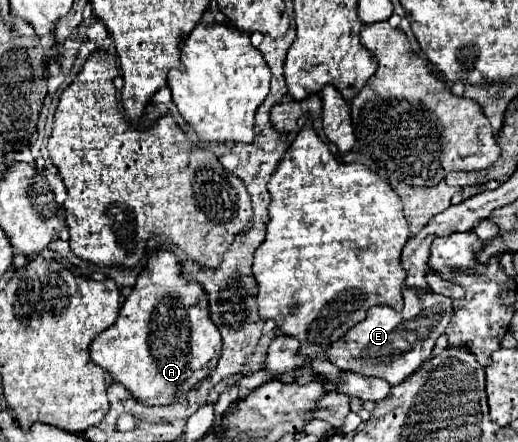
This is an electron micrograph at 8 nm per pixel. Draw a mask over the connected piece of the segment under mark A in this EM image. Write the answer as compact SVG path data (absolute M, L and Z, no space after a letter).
M160 250L158 256L152 258L140 272L116 324L98 334L90 344L90 358L104 372L108 372L112 382L122 384L136 402L144 406L164 406L184 398L198 382L210 376L218 364L220 348L222 338L208 316L208 298L202 292L202 286L196 282L186 282L180 276L178 258L168 250Z

